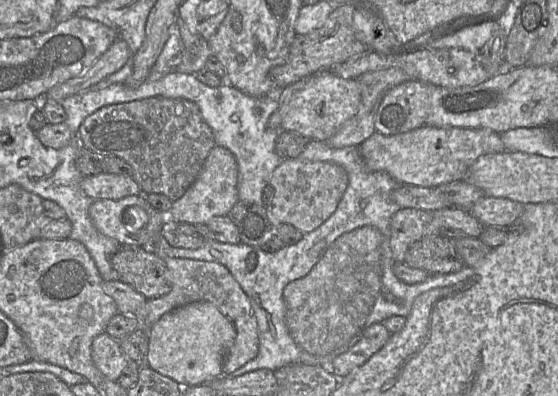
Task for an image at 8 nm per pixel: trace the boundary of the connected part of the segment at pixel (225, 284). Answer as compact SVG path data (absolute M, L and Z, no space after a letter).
M167 256L162 257L162 259L170 275L171 291L162 297L147 301L147 316L142 322L142 327L148 331L153 324L170 311L193 302L209 302L232 322L236 331L234 343L227 353L222 367L222 375L230 375L254 359L259 352L257 319L248 296L229 270L215 262Z

